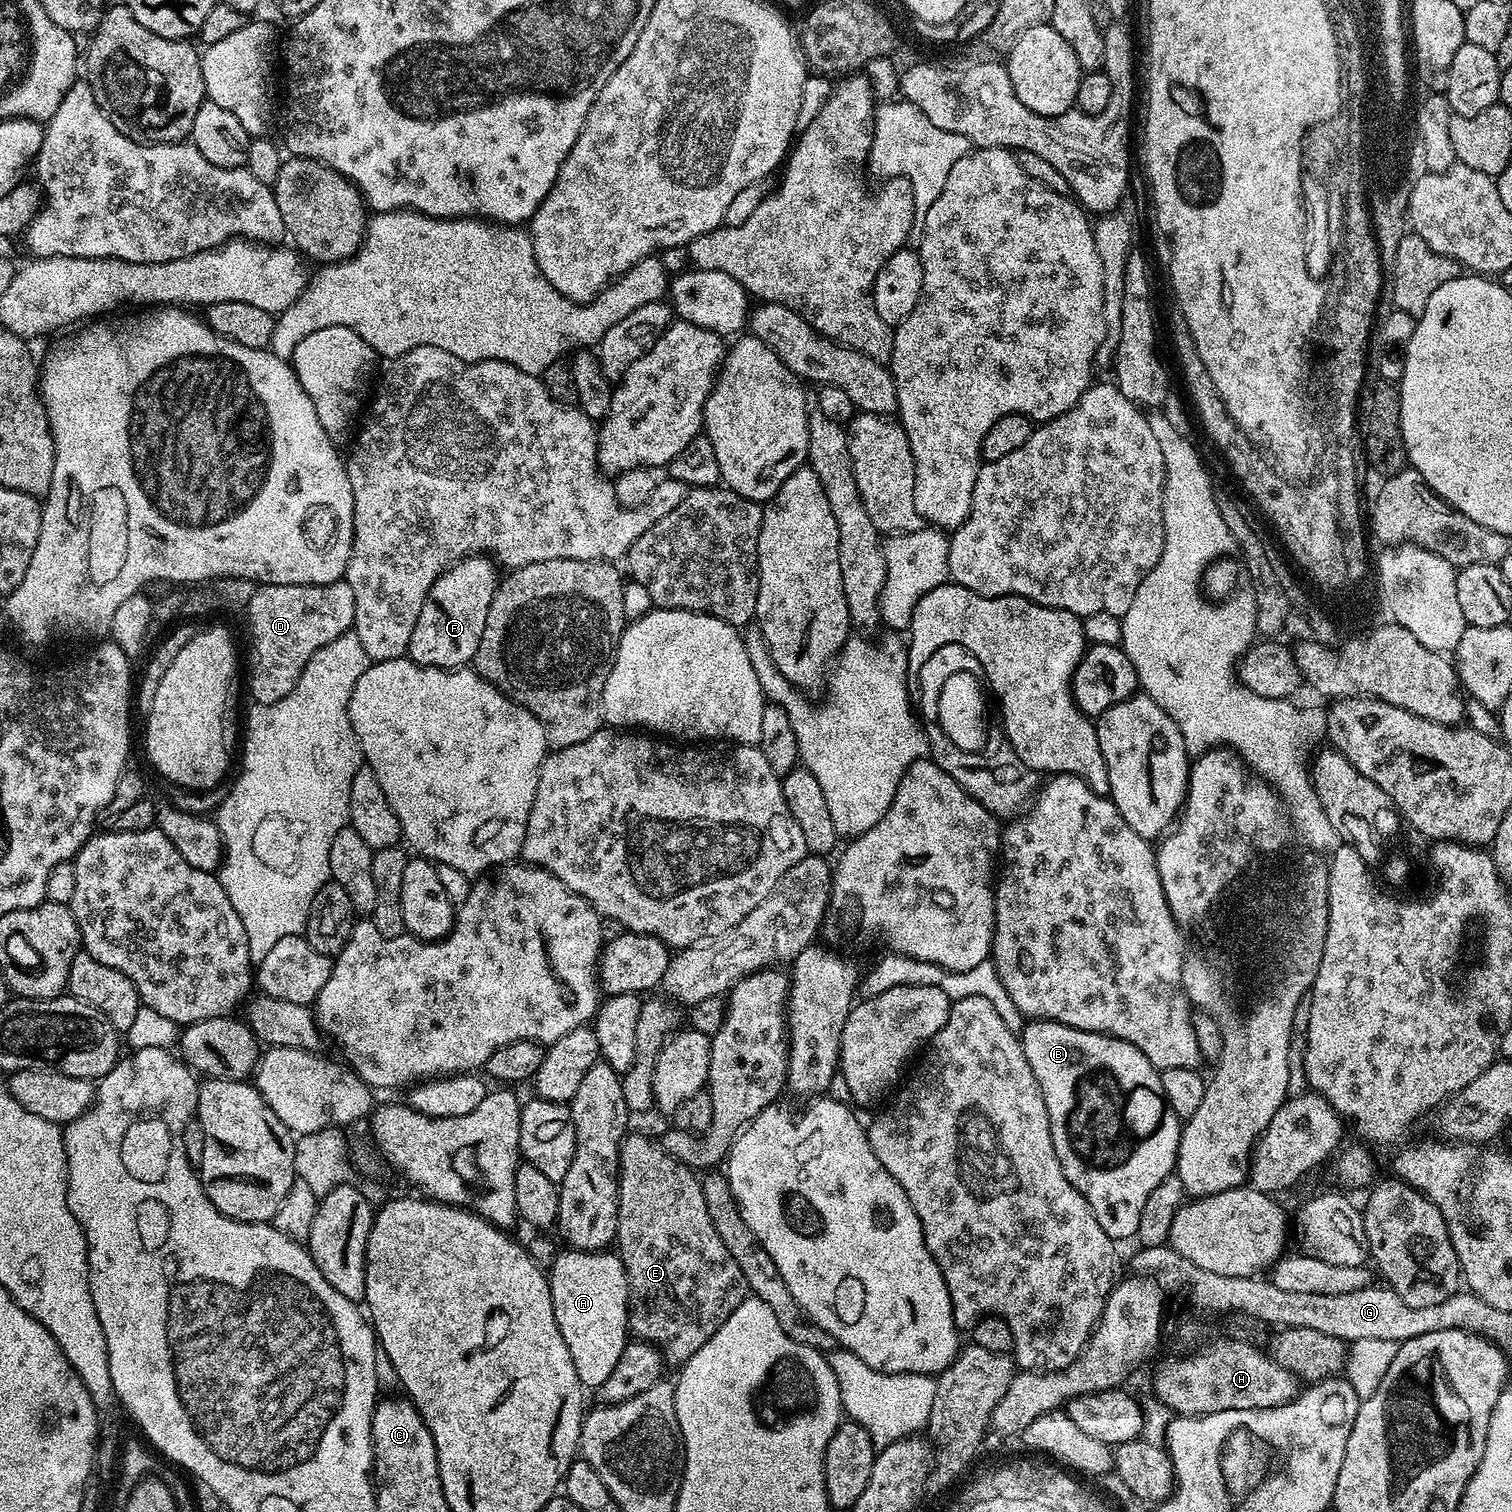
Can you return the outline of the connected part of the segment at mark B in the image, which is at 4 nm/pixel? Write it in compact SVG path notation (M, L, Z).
M1053 1020L1025 1023L1019 1038L1046 1102L1050 1134L1062 1174L1086 1198L1094 1218L1098 1218L1098 1226L1106 1230L1111 1240L1123 1242L1127 1236L1135 1237L1146 1198L1150 1198L1162 1178L1173 1175L1182 1131L1182 1121L1170 1110L1162 1094L1158 1069L1130 1042L1103 1032L1083 1032Z

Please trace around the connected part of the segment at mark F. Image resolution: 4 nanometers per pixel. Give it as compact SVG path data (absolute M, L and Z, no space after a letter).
M473 554L442 573L422 606L422 614L418 614L418 622L414 622L407 659L422 668L451 670L471 665L476 658L478 642L482 642L486 614L498 587L496 572L497 565L487 555Z

